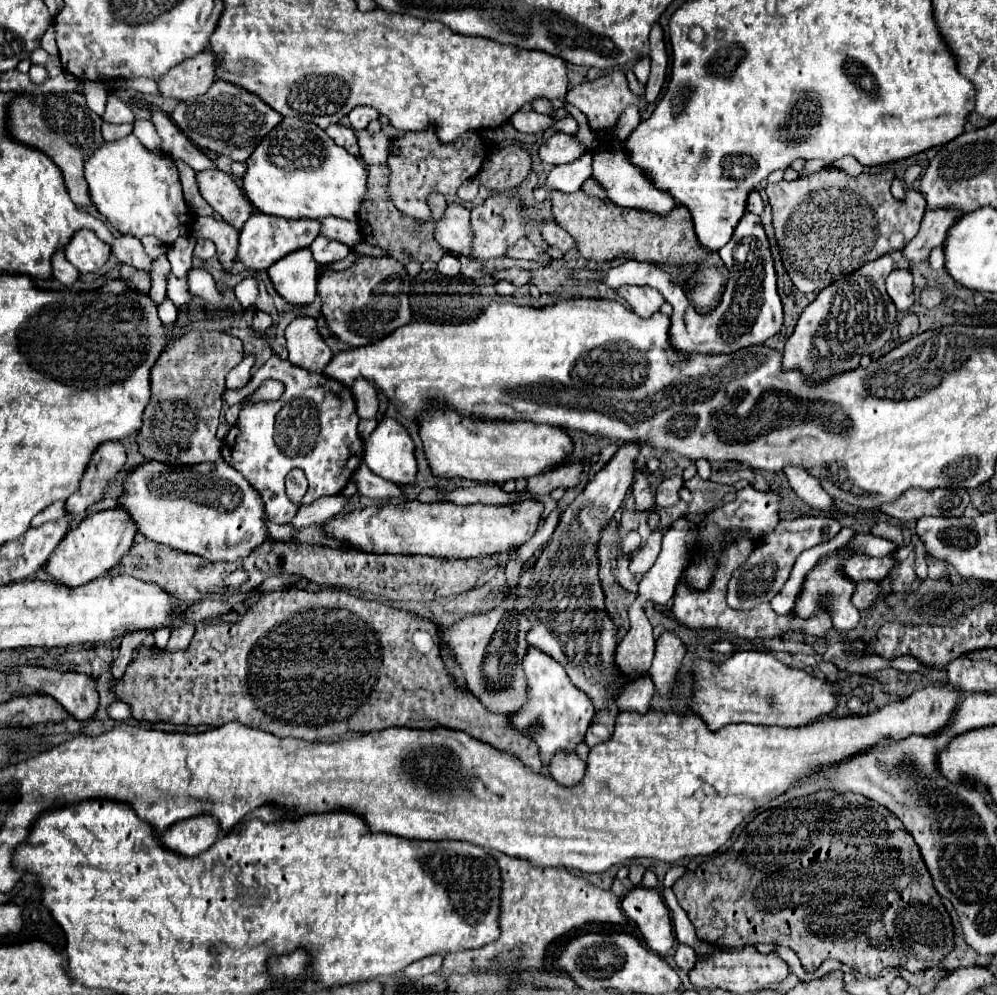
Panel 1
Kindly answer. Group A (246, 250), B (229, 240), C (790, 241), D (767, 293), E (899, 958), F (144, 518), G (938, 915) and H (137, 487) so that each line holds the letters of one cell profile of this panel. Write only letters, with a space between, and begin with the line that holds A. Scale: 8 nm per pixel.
A
B
C
D
E G
F H

